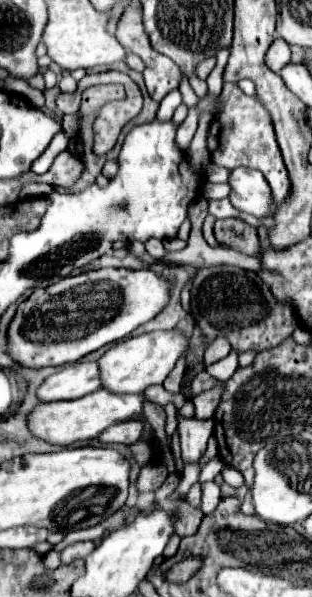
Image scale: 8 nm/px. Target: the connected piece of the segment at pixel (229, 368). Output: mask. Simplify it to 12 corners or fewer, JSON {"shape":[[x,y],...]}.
{"shape":[[240,351],[208,365],[212,377],[226,381],[238,369]]}

